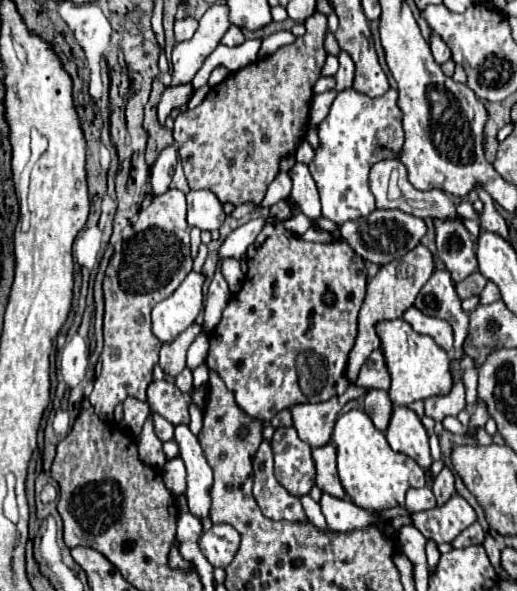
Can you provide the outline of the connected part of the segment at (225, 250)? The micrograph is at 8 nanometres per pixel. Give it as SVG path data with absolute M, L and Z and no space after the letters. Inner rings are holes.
M260 216L260 218L254 218L246 224L242 224L238 230L234 230L220 246L220 260L224 260L224 258L242 260L246 254L246 248L256 240L256 236L264 228L264 224L266 224L266 216Z

